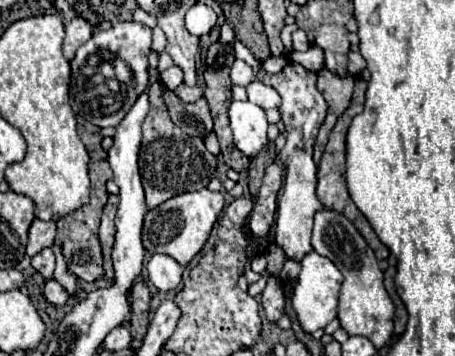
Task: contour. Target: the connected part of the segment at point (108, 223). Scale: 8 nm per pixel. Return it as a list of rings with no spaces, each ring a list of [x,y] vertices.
[[[109,195],[109,203],[105,205],[103,217],[101,217],[101,229],[99,229],[99,239],[101,239],[101,247],[103,247],[103,259],[105,259],[105,277],[113,279],[115,271],[113,271],[113,261],[111,261],[111,249],[113,249],[113,241],[115,241],[115,209],[119,205],[119,197],[117,195]]]

